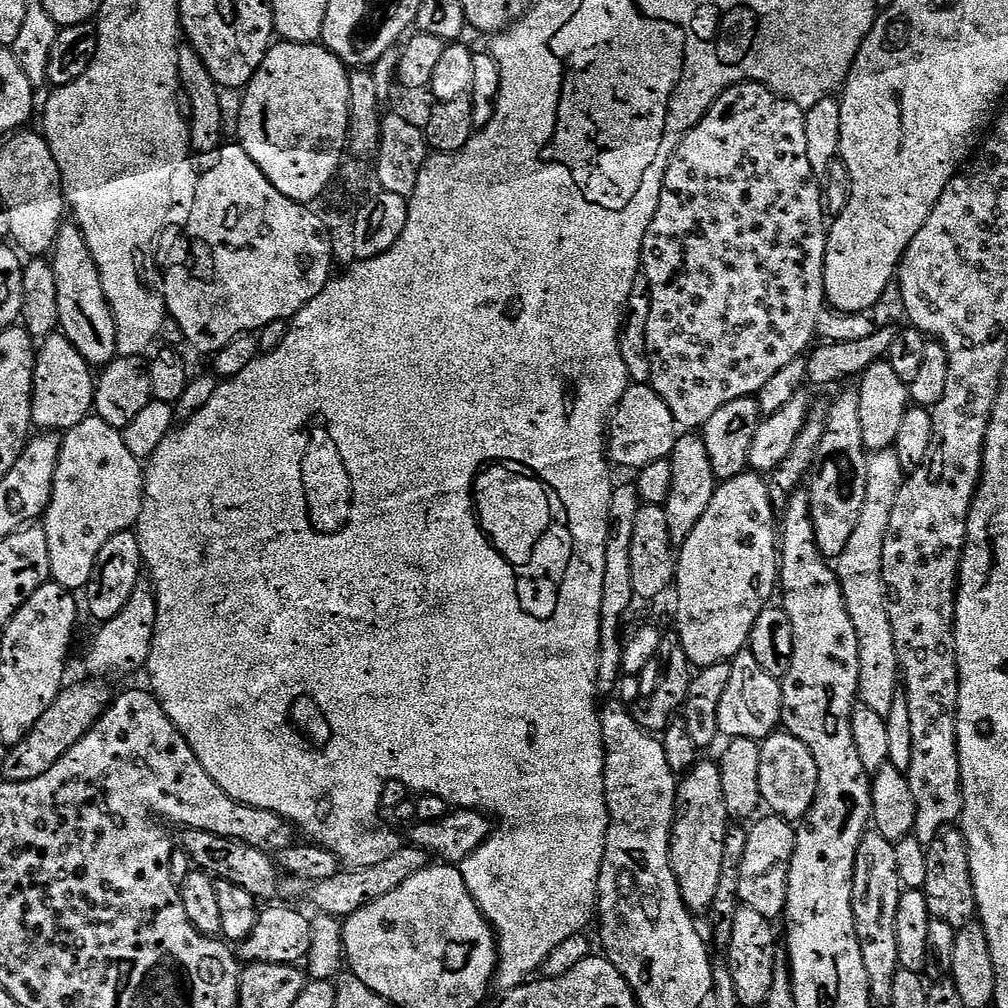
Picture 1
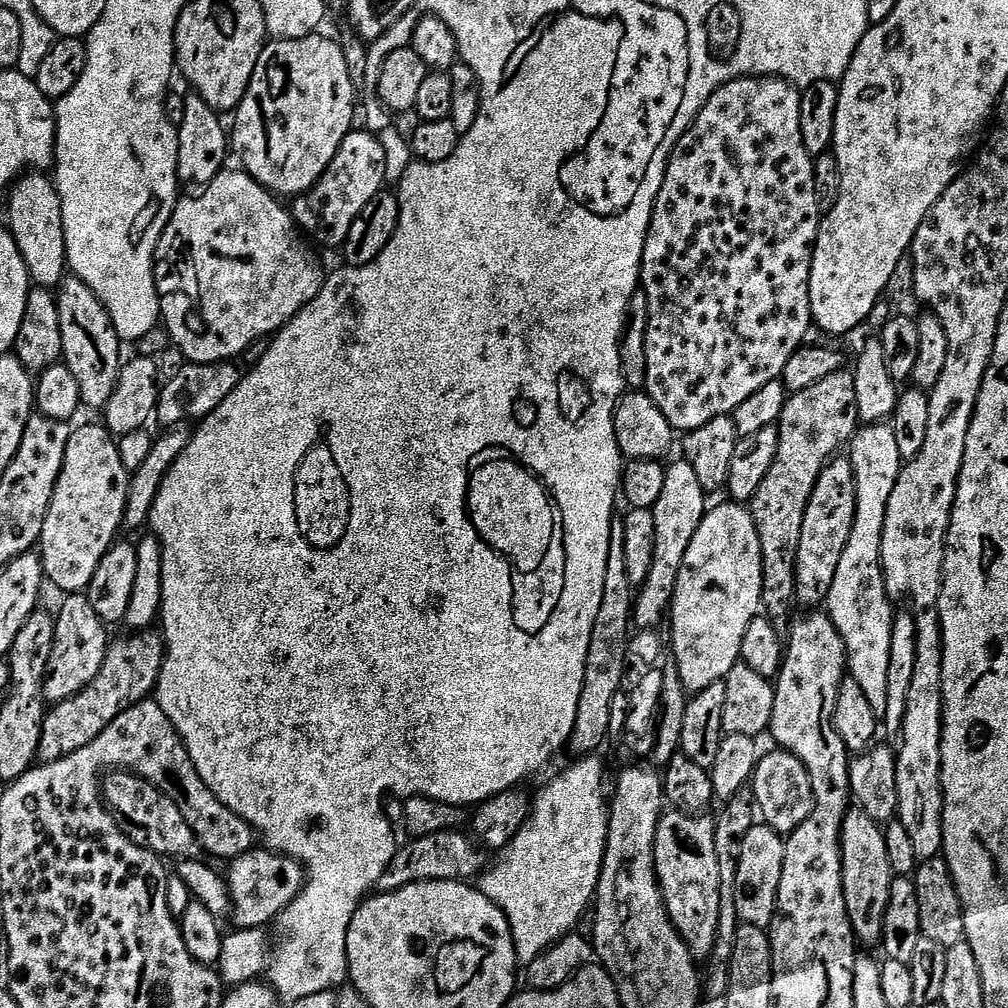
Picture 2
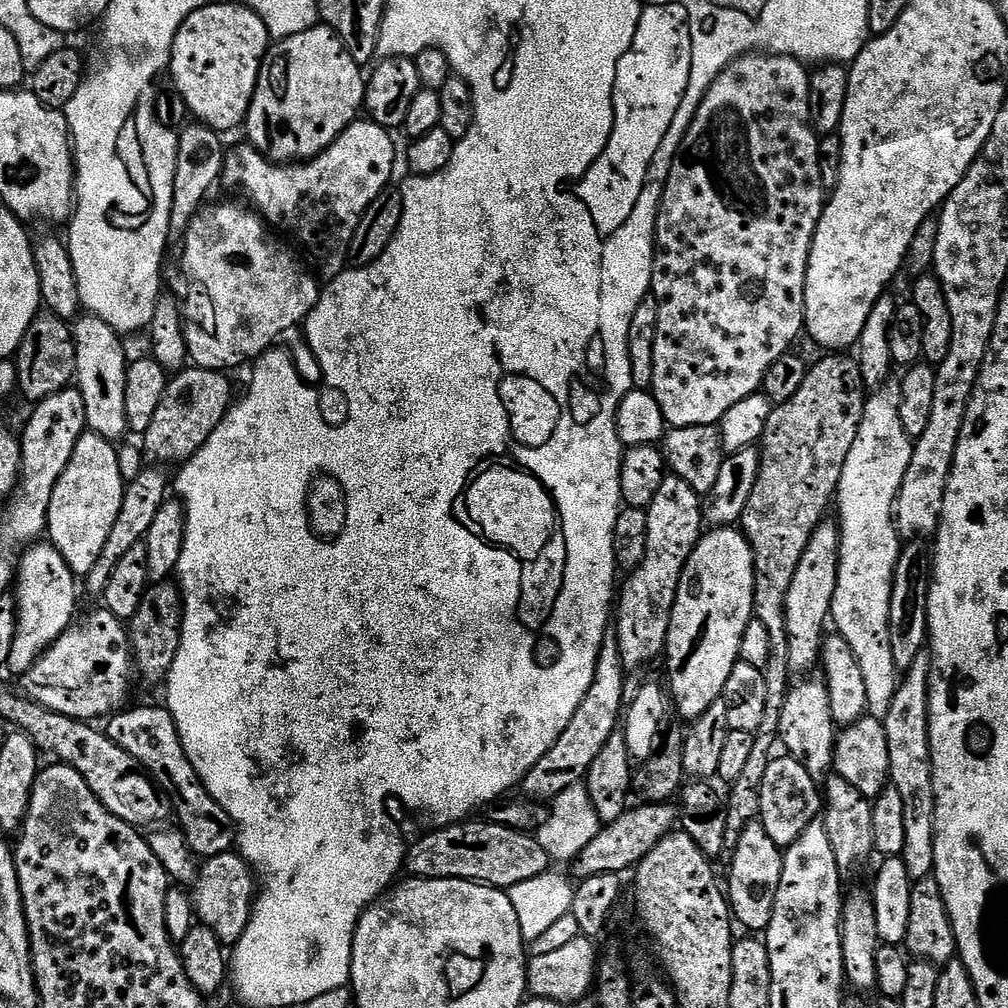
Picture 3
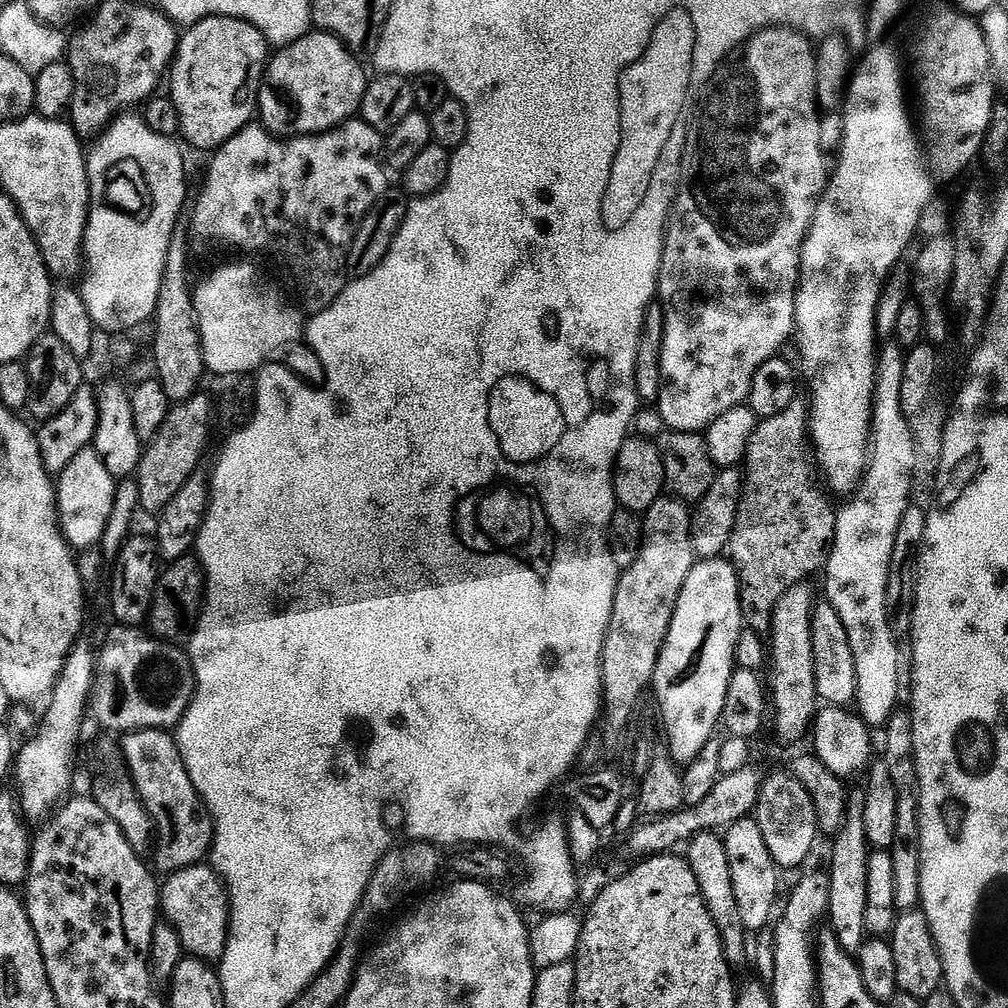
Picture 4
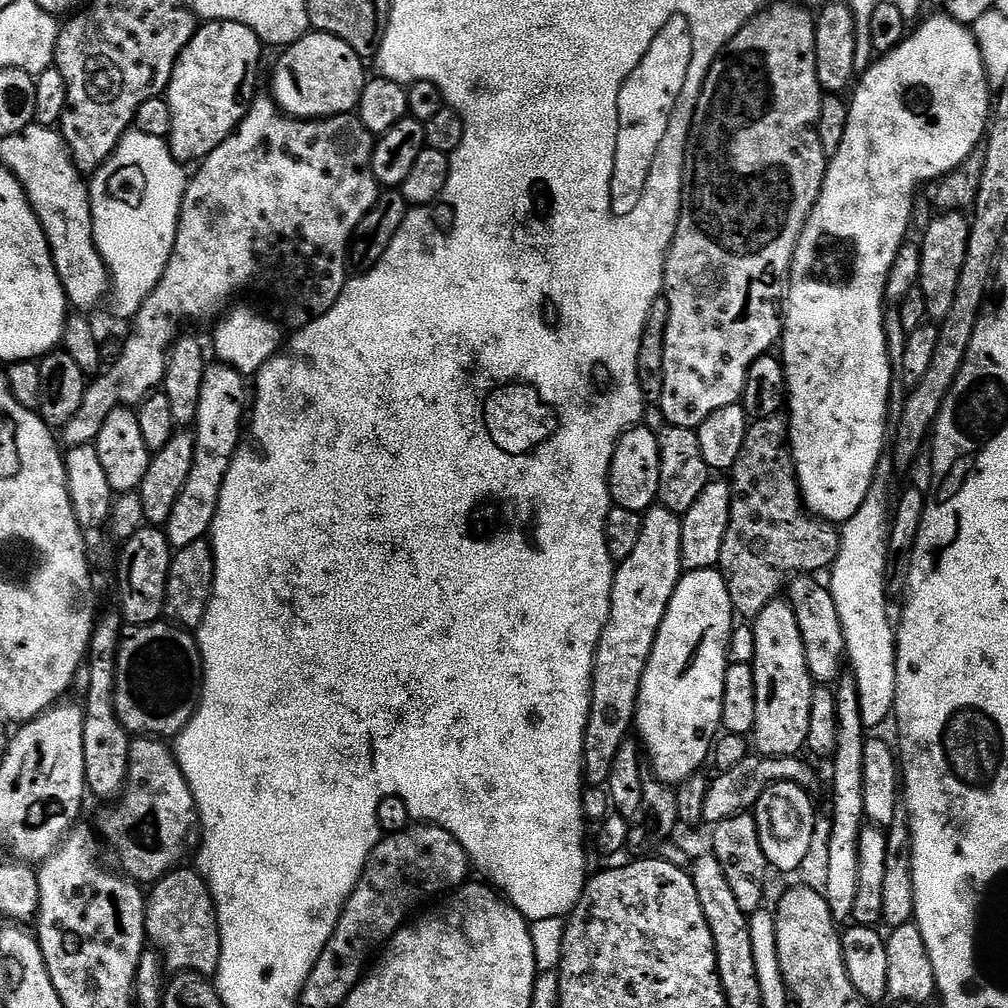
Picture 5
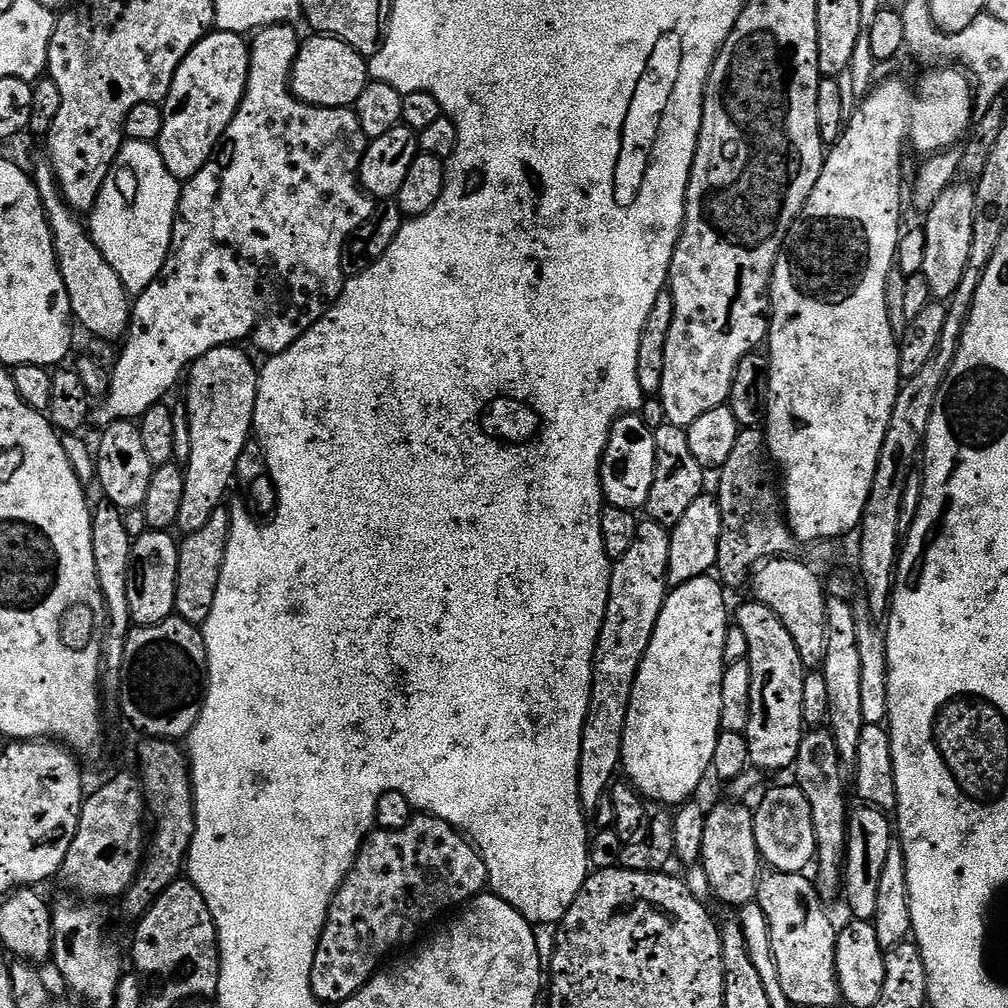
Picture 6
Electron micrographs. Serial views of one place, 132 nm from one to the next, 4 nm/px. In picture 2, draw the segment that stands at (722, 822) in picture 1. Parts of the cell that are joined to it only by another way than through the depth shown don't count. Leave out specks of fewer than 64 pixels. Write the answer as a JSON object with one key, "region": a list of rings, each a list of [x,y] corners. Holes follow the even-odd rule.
{"region":[[[668,810],[660,817],[660,825],[656,831],[656,876],[660,879],[660,889],[664,892],[664,903],[668,906],[668,913],[672,918],[672,924],[680,931],[680,936],[688,943],[693,956],[697,958],[708,958],[714,950],[715,939],[718,938],[719,926],[719,862],[718,851],[715,850],[716,820],[708,814],[693,814],[687,810]]]}

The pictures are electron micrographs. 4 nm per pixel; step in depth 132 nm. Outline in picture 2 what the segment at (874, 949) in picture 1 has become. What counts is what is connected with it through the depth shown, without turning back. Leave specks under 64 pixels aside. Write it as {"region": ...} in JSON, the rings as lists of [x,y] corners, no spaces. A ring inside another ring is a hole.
{"region":[[[859,806],[851,807],[840,834],[843,854],[843,897],[846,898],[848,917],[859,943],[868,946],[883,941],[885,914],[888,912],[890,892],[895,872],[890,866],[884,831]]]}

